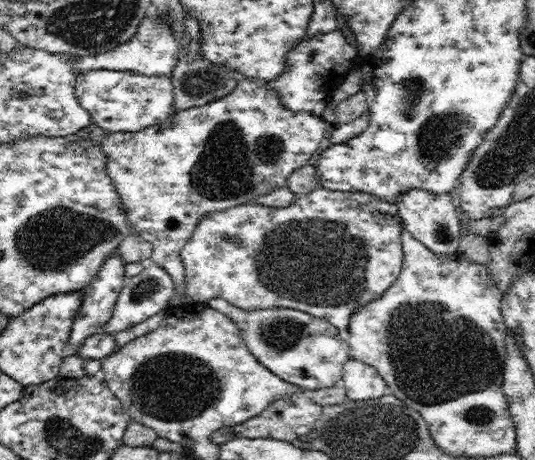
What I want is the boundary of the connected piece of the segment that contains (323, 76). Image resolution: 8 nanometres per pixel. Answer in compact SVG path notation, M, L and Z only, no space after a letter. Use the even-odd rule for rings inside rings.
M343 31L318 33L297 43L287 53L285 72L269 83L278 91L280 101L286 109L305 111L319 117L325 111L327 103L331 102L333 92L343 83L351 69L357 66L358 60L357 48L349 44Z

